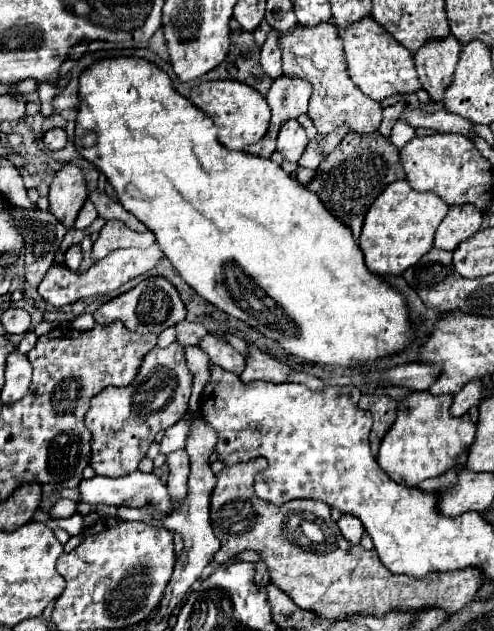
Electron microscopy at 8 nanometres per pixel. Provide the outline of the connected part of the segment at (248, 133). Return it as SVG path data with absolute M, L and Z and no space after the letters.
M232 79L208 81L208 83L200 83L200 85L192 87L190 101L214 121L214 125L218 127L218 133L220 133L220 143L226 149L246 151L248 145L254 145L264 137L268 123L270 123L270 107L268 107L264 95L260 95L256 89L250 89L248 85L242 85Z

